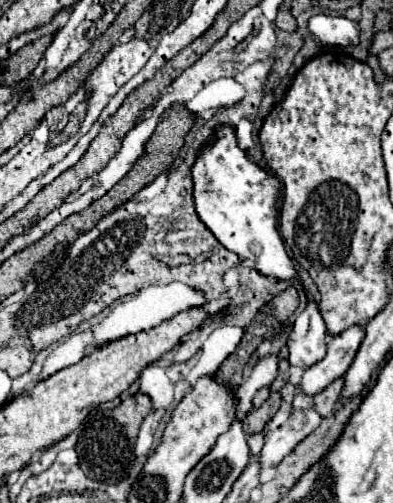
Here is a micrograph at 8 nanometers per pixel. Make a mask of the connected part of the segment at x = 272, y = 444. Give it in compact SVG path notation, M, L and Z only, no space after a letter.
M288 405L280 407L280 411L264 427L264 447L260 453L260 465L278 465L294 451L294 447L302 439L306 439L320 425L320 421L322 417L316 409L296 411Z

